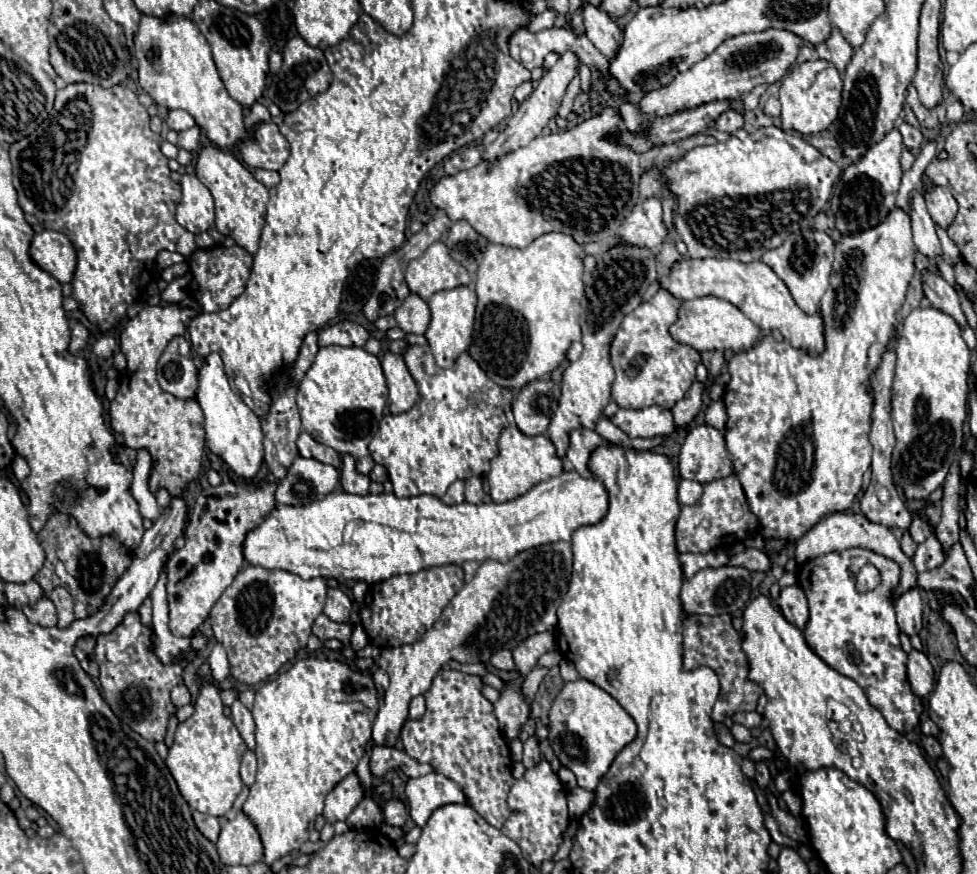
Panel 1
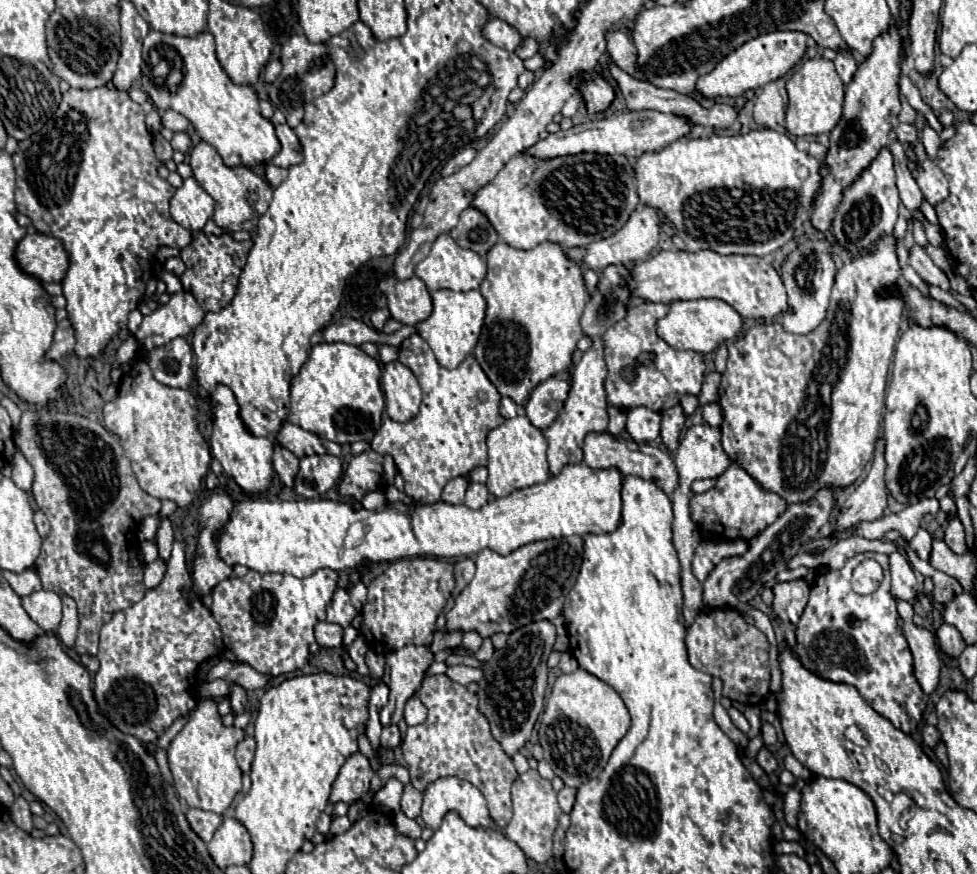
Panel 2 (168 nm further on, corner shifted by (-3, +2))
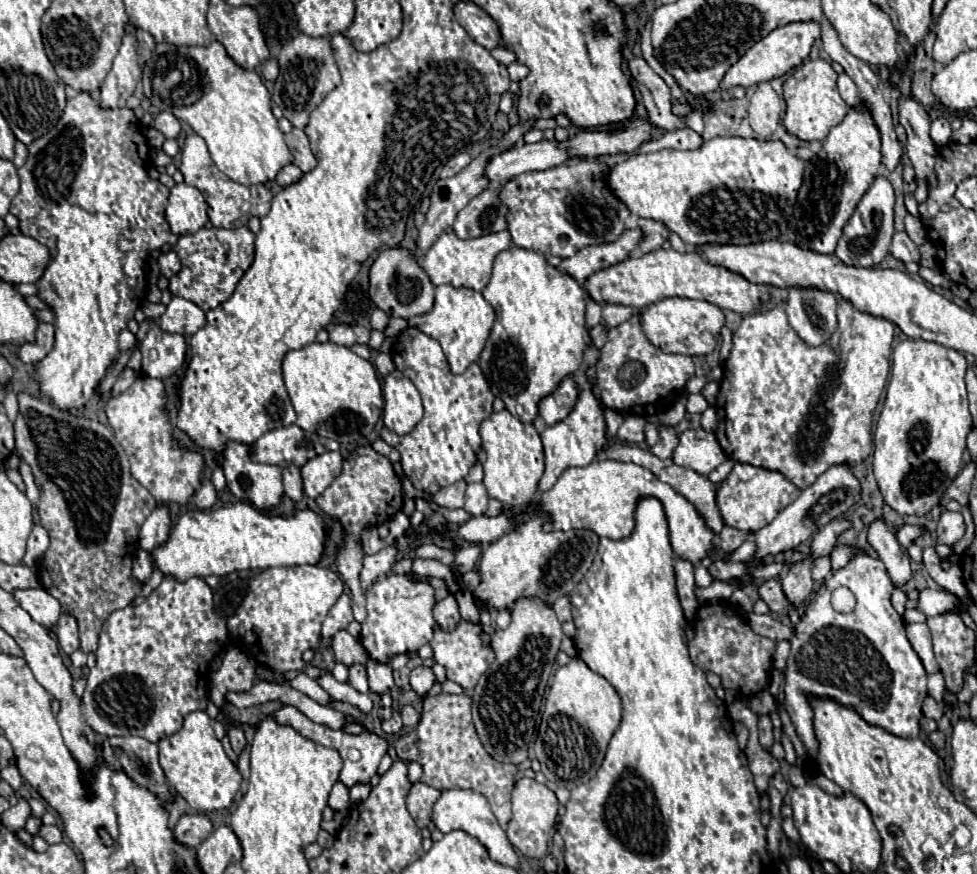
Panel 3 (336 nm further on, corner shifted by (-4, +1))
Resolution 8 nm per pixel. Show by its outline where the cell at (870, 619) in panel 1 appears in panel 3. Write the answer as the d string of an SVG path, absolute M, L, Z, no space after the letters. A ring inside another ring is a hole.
M859 555L847 567L835 571L829 579L825 579L823 585L809 597L805 613L799 625L795 627L795 635L791 641L791 653L789 653L787 669L785 669L785 709L797 729L797 735L801 737L801 741L805 743L809 751L809 759L805 765L807 773L817 773L817 765L815 765L817 745L815 745L815 735L813 735L813 723L811 723L813 713L805 699L807 693L815 697L837 699L841 705L855 709L867 723L879 725L893 735L919 737L919 719L923 715L921 705L927 697L927 673L917 653L911 649L909 639L905 637L903 619L897 615L897 611L891 605L893 589L895 585L891 583L883 561L877 557ZM837 587L851 589L851 593L857 599L857 605L849 615L837 613L831 607L831 591Z

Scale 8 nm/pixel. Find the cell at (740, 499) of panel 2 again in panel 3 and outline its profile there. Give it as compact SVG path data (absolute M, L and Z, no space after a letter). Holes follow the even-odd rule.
M735 463L729 477L717 489L717 507L725 525L755 533L769 525L781 509L795 501L795 497L799 497L799 489L795 489L795 485L791 485L781 473L771 473L747 463Z

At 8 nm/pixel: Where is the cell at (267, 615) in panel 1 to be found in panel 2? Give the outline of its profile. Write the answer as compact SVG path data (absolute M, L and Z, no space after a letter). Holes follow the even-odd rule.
M322 568L308 578L296 578L290 574L260 574L248 570L242 578L226 578L212 592L212 616L220 624L224 644L236 654L242 664L252 666L258 672L280 676L300 670L308 660L308 646L314 642L314 626L326 618L326 606L338 588L338 574L330 568Z

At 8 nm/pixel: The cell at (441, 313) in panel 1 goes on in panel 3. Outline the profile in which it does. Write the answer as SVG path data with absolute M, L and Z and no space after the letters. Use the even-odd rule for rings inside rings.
M439 285L435 289L435 305L429 313L419 315L419 317L411 317L409 319L409 327L417 327L421 329L425 335L433 337L435 341L439 341L449 367L453 373L463 373L471 363L477 361L489 331L493 327L495 321L495 311L493 307L483 299L483 295L479 291L473 289L455 289L451 285Z

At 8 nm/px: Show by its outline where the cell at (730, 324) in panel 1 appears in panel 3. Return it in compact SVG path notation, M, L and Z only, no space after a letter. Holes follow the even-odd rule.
M683 297L661 299L641 313L641 325L647 339L665 353L683 353L683 355L707 355L713 353L717 345L717 337L725 325L723 311L709 301L695 301ZM711 333L711 335L707 335Z

